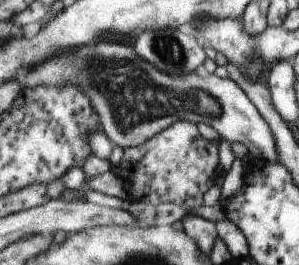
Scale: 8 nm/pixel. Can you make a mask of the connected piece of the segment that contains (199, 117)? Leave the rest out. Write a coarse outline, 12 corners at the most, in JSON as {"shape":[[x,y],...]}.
{"shape":[[131,45],[49,59],[23,90],[76,80],[123,150],[173,123],[281,161],[241,85],[173,75]]}

